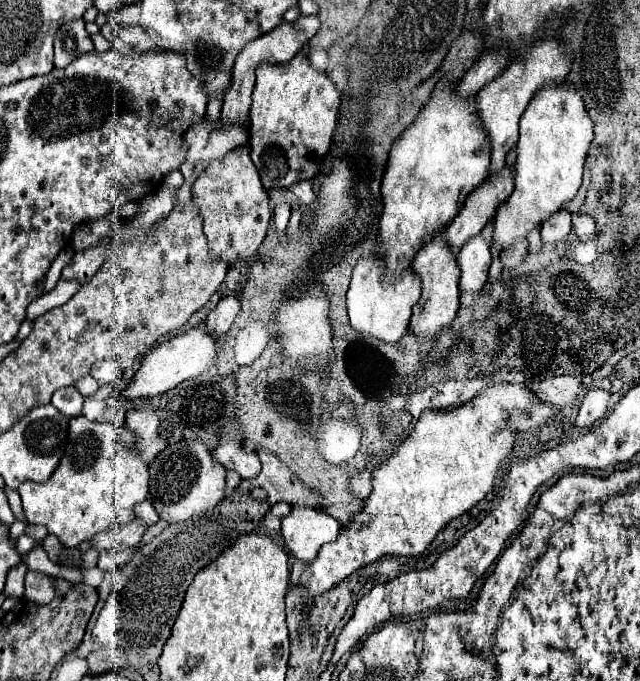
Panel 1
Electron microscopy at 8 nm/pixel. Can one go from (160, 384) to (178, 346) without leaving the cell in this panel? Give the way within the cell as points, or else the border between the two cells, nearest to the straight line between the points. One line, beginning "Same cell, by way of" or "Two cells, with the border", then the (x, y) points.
Same cell, by way of (168, 365)

